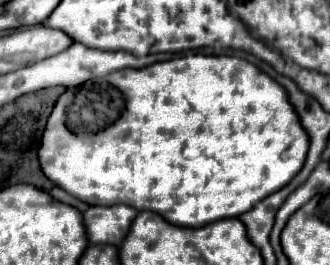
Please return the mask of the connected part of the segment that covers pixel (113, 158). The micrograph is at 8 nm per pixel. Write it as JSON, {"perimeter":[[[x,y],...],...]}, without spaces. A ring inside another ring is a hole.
{"perimeter":[[[186,54],[174,60],[156,62],[146,68],[126,68],[112,72],[102,78],[92,78],[84,82],[82,86],[68,88],[56,102],[46,130],[42,134],[42,146],[40,146],[40,166],[42,172],[60,188],[64,188],[68,194],[88,202],[88,204],[128,204],[136,210],[152,210],[160,212],[166,220],[172,220],[172,224],[184,224],[184,226],[204,226],[222,218],[236,218],[248,210],[252,210],[264,196],[270,196],[272,192],[278,192],[278,188],[284,188],[304,166],[308,154],[308,132],[304,132],[304,126],[300,124],[300,118],[296,116],[296,108],[288,100],[288,92],[266,72],[262,72],[258,66],[250,64],[248,60],[234,58],[234,56],[206,56],[206,54]]]}

